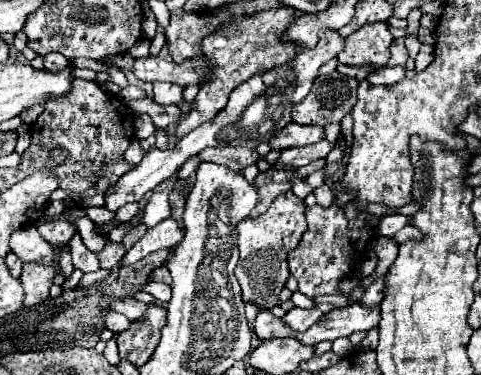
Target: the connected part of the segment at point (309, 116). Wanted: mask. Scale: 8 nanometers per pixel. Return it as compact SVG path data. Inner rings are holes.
M340 72L318 76L308 98L292 108L296 124L312 124L324 128L326 124L340 124L340 120L356 104L358 80Z

